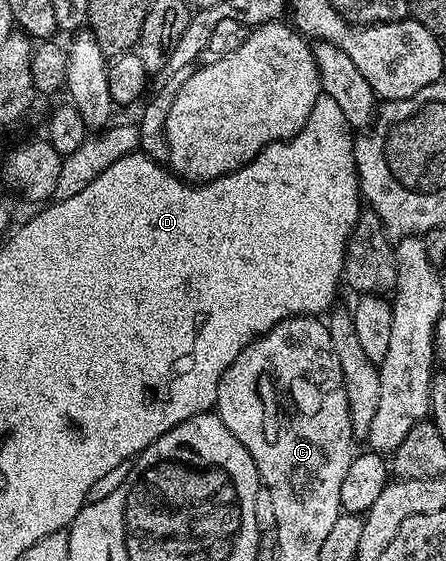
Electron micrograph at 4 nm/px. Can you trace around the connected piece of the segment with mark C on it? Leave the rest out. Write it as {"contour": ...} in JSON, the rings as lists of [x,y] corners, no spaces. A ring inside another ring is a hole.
{"contour":[[[318,316],[285,318],[267,334],[249,342],[244,352],[236,356],[220,390],[224,400],[216,406],[218,419],[248,448],[261,485],[272,492],[272,504],[276,508],[274,530],[279,530],[282,522],[322,522],[326,526],[326,510],[342,510],[340,484],[356,453],[352,420],[348,416],[348,392],[344,388],[340,360],[336,360],[330,343],[329,325]],[[262,385],[266,385],[266,398],[250,398],[250,393],[261,392]]]}

